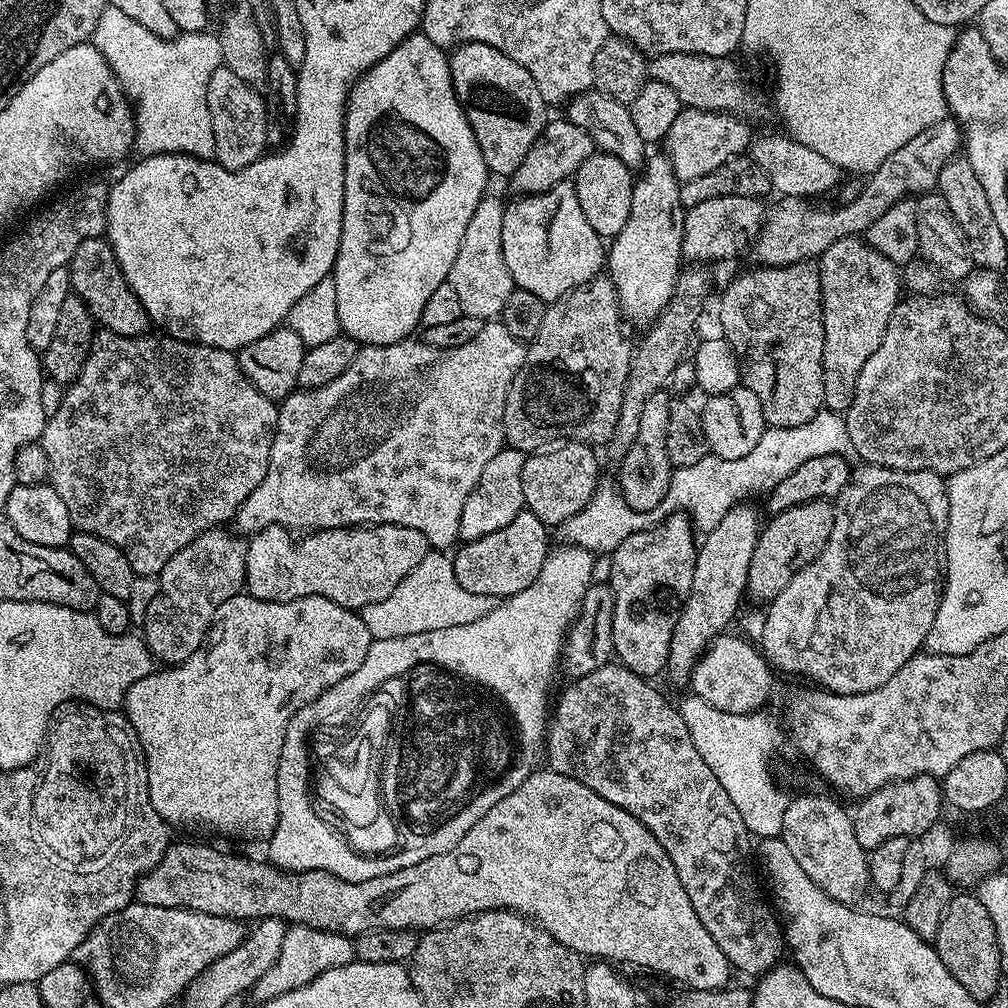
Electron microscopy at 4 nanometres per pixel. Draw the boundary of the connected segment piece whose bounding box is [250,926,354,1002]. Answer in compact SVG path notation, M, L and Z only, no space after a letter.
M303 926L289 927L285 931L282 950L278 954L274 966L270 966L270 970L266 970L266 974L262 974L262 978L258 978L258 982L252 985L250 996L252 995L257 1002L273 1000L282 994L290 994L310 982L314 982L314 978L326 974L326 970L341 968L353 963L353 960L353 941L343 932Z

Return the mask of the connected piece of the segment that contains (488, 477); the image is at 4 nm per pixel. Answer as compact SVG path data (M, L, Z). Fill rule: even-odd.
M507 446L500 449L490 462L486 462L486 470L482 470L482 478L478 478L478 486L466 498L466 506L462 506L460 519L460 540L467 542L486 538L486 534L494 534L494 530L502 530L502 526L510 526L519 512L525 511L522 498L522 466L526 456L517 448Z

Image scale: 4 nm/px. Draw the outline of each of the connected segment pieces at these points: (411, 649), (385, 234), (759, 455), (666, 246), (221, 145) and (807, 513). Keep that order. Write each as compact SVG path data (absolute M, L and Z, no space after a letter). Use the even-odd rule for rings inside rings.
M542 566L538 578L526 586L518 594L501 599L490 614L478 618L478 622L466 622L466 626L442 626L442 630L422 630L422 634L406 634L402 638L382 638L373 640L368 647L366 658L360 668L354 670L342 682L327 689L321 696L317 696L311 704L305 704L292 716L292 721L286 726L286 738L282 740L282 754L278 754L278 826L272 832L271 863L277 868L290 872L329 872L346 882L366 882L370 878L382 878L394 874L406 866L414 866L430 855L429 850L420 850L418 832L412 822L412 798L406 798L404 782L428 782L428 800L430 808L434 808L434 840L433 849L447 850L452 848L462 838L466 838L466 830L478 822L489 810L498 806L506 794L514 794L522 782L526 782L529 769L524 769L528 760L541 755L546 744L546 733L550 723L550 702L548 706L548 687L552 684L552 671L558 668L558 661L562 656L564 631L572 622L572 615L580 603L585 603L590 589L593 587L594 573L589 568L548 568ZM354 704L354 716L346 714L345 705ZM320 724L330 724L330 730L321 730ZM344 736L374 736L374 756L370 764L362 764L354 750L348 746ZM322 760L330 760L342 764L338 770L336 780L316 780L314 770Z
M417 30L412 35L407 36L398 46L394 46L394 50L390 50L390 54L386 54L386 58L382 58L382 62L378 62L370 71L365 72L357 80L352 88L352 92L348 96L348 107L344 110L344 213L342 214L342 238L340 239L338 254L336 255L336 267L333 268L330 278L336 284L340 331L343 335L350 337L351 340L356 341L357 345L360 346L398 344L409 339L413 335L412 331L415 328L419 329L421 327L422 306L426 306L427 300L430 299L430 294L434 294L434 290L438 290L438 286L442 286L447 281L450 274L450 266L454 266L454 258L458 258L458 246L462 246L462 234L466 234L466 222L470 222L470 218L474 218L474 210L478 210L478 202L489 191L488 180L490 181L490 173L486 166L486 158L482 158L482 150L478 146L478 138L474 138L474 130L466 118L464 108L460 105L460 99L456 96L456 87L452 81L452 71L448 65L449 59L449 53L445 49L438 47L434 42L430 42L430 38L426 38L423 31Z
M821 410L810 418L810 422L802 422L802 426L789 428L765 427L758 446L750 450L744 458L722 458L721 456L706 455L702 462L694 462L694 466L675 469L668 493L662 503L653 512L639 512L626 502L624 493L615 483L601 482L596 485L596 492L586 506L574 514L565 524L559 525L561 541L577 548L585 548L593 554L610 554L630 534L641 532L643 528L652 528L661 520L673 515L687 514L697 529L707 530L718 526L722 518L735 504L747 501L748 496L755 492L763 493L773 488L778 481L786 478L802 462L810 462L810 458L818 458L822 454L838 454L844 456L852 452L852 443L846 430L844 416L838 412ZM764 488L764 489L763 489Z
M649 155L646 167L632 185L630 218L626 226L622 226L619 234L611 237L610 247L606 252L606 272L614 282L620 299L620 311L629 325L630 323L644 324L643 326L653 325L670 302L671 295L674 294L676 280L682 271L680 251L684 241L685 209L680 203L680 185L681 181L677 180L672 173L672 163L668 161L667 155Z
M227 66L214 70L206 86L206 106L210 110L210 126L214 126L214 160L231 172L250 166L265 155L269 147L270 109L265 97L256 92L259 91L253 85L238 78L238 74L234 74L234 70Z
M811 500L802 506L794 506L785 512L777 512L772 521L763 525L758 542L754 546L754 558L750 558L750 574L748 575L747 595L756 600L770 602L786 586L790 586L790 578L798 574L830 542L830 530L834 530L836 521L836 504L832 500Z

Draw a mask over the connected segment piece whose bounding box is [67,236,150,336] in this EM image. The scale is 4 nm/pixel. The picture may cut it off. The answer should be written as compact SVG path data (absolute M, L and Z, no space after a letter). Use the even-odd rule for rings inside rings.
M92 236L83 240L78 250L74 250L72 263L67 265L67 270L72 275L73 293L88 307L93 320L101 329L123 336L143 336L149 331L148 314L126 282L107 239Z

